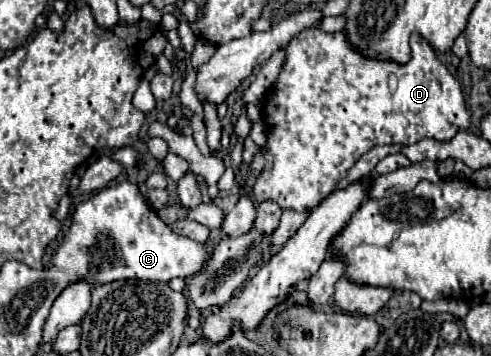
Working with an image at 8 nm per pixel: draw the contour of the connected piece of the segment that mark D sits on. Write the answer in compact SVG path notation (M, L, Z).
M308 28L304 32L300 32L296 38L290 40L290 44L284 48L286 52L286 60L278 72L278 78L274 80L272 88L266 92L264 96L264 122L266 122L266 146L264 146L264 158L266 158L266 166L260 172L260 176L256 178L254 184L254 200L256 202L266 202L272 200L276 202L282 210L296 210L296 212L306 212L316 208L334 188L336 184L344 178L344 174L356 164L356 160L366 154L368 150L372 150L374 146L384 146L384 144L416 144L422 138L436 138L436 140L450 140L460 128L468 128L470 126L470 114L466 110L466 102L462 96L462 88L458 84L458 80L448 72L448 68L438 60L436 52L432 50L432 46L428 46L428 42L424 42L424 38L420 38L420 34L412 34L412 42L410 42L410 60L406 64L398 64L392 60L378 60L378 58L364 58L364 54L360 54L360 50L352 50L352 46L348 46L348 40L344 38L344 30L340 32L324 32L320 28Z

